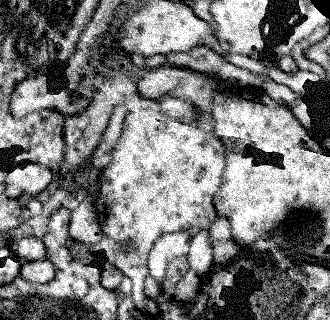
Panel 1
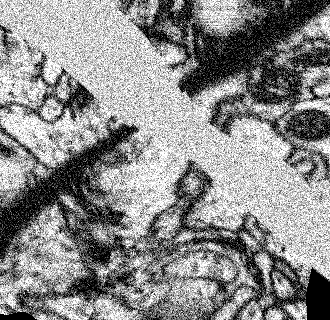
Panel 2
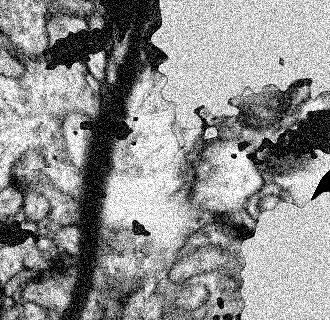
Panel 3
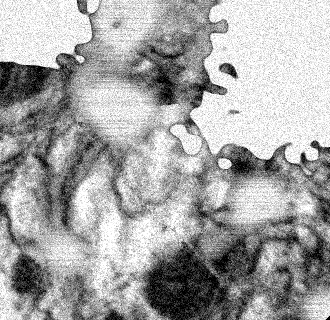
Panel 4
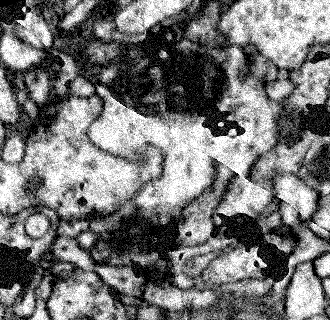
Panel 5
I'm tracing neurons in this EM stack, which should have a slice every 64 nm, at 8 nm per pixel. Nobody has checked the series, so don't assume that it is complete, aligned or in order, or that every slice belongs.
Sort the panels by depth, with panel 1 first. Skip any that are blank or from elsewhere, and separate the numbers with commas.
1, 4, 5, 2, 3

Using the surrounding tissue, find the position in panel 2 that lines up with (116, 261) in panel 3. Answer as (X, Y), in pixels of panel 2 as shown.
(106, 229)

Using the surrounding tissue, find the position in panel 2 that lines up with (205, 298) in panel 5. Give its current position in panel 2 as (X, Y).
(163, 286)

